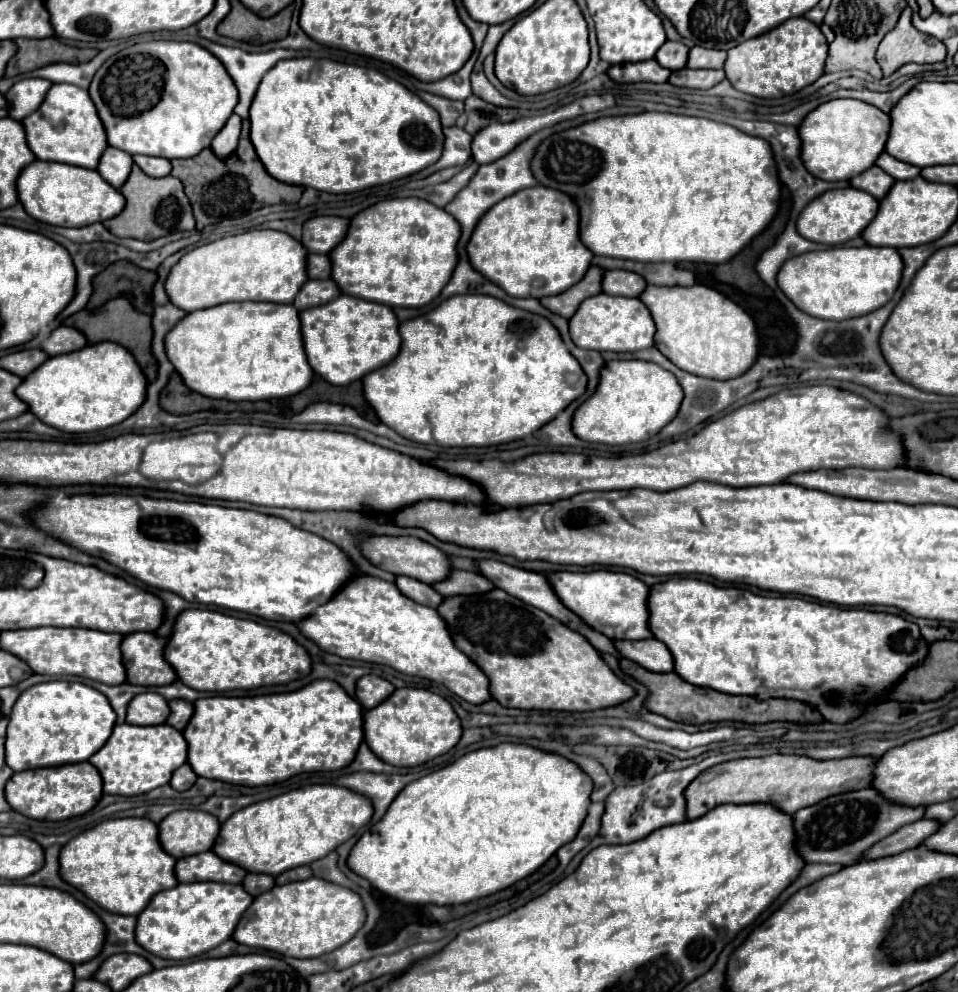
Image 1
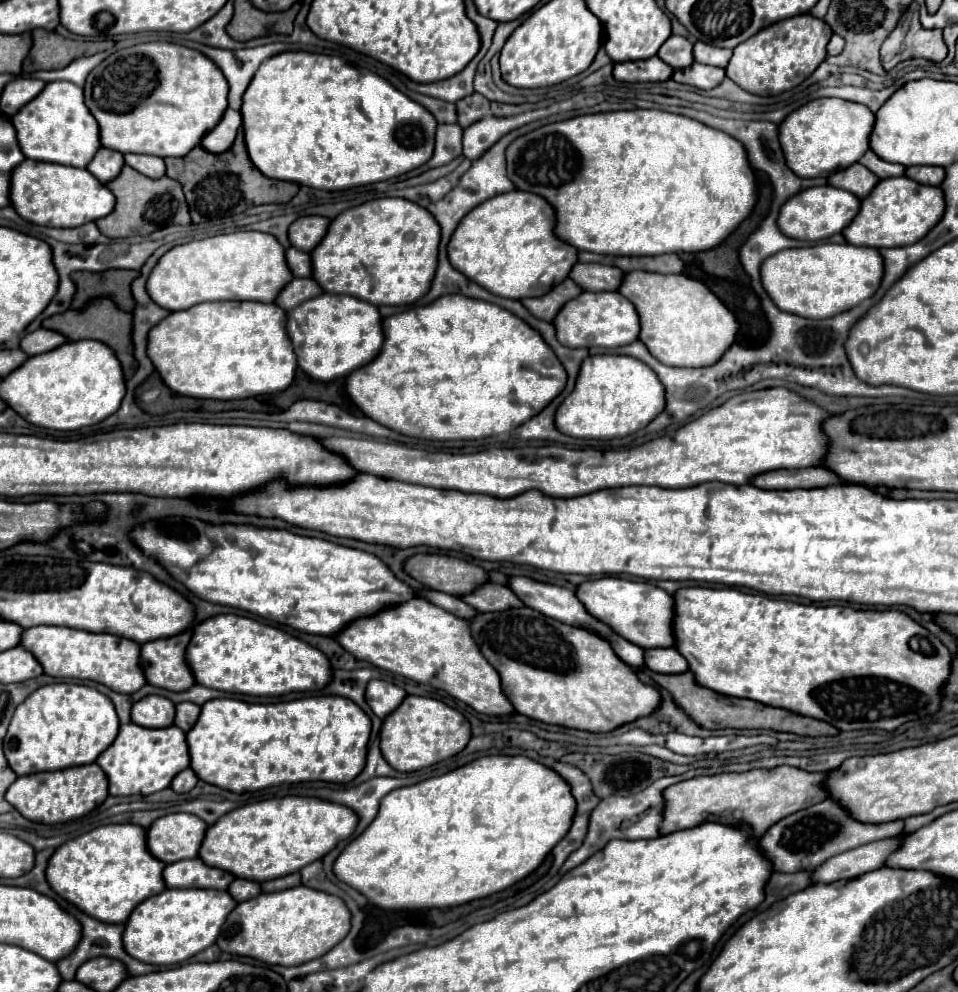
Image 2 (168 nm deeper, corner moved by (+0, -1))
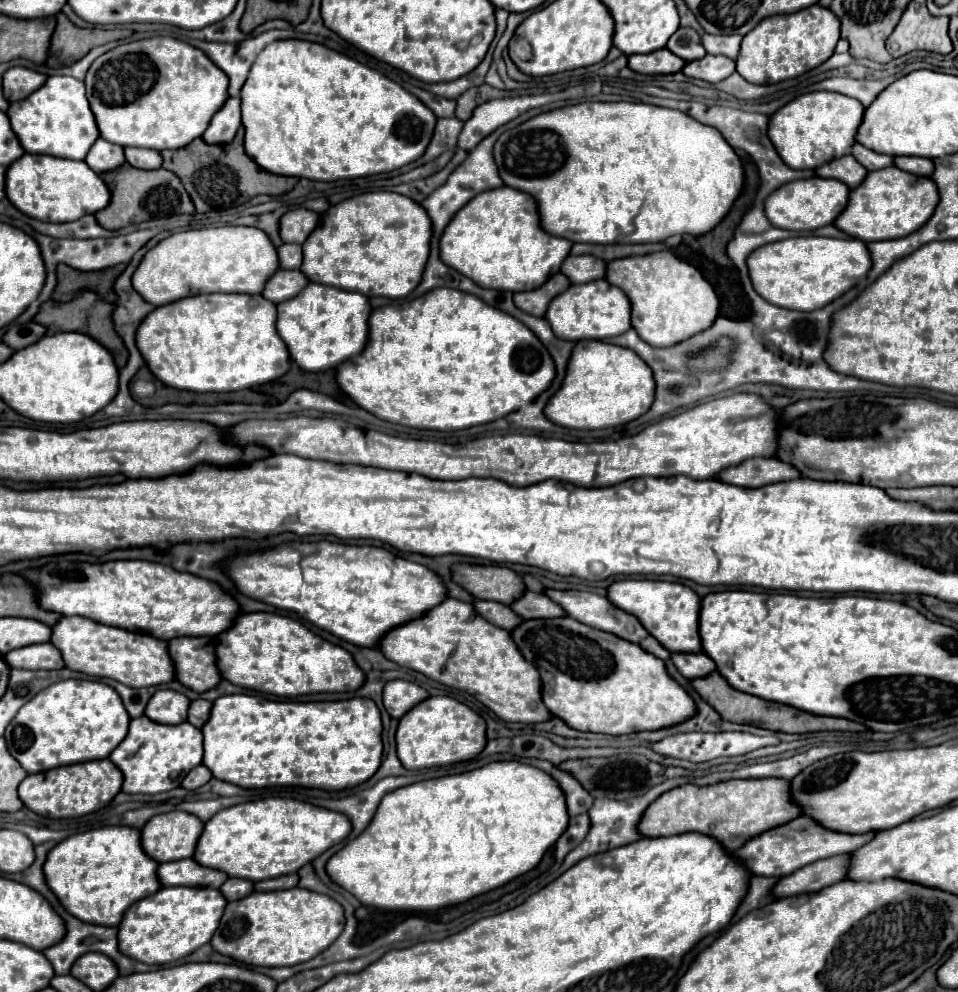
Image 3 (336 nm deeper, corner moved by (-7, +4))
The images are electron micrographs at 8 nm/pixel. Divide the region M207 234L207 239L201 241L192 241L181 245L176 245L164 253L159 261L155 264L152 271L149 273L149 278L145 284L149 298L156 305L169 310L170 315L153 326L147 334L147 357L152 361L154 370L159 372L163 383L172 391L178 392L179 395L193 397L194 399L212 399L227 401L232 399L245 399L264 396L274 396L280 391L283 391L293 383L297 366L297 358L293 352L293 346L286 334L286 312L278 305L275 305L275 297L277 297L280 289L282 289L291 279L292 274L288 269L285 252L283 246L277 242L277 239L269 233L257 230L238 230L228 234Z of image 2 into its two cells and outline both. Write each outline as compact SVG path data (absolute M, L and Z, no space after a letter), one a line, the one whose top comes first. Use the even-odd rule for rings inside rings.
M238 230L228 234L207 234L207 239L192 241L176 245L164 253L149 273L145 284L149 298L156 305L169 310L169 312L189 309L206 301L219 302L220 300L230 301L259 301L274 303L280 289L291 279L292 274L288 269L283 246L269 233L257 230Z
M206 301L170 312L147 334L147 357L163 383L179 395L227 401L274 396L293 383L297 358L285 329L286 312L274 303Z

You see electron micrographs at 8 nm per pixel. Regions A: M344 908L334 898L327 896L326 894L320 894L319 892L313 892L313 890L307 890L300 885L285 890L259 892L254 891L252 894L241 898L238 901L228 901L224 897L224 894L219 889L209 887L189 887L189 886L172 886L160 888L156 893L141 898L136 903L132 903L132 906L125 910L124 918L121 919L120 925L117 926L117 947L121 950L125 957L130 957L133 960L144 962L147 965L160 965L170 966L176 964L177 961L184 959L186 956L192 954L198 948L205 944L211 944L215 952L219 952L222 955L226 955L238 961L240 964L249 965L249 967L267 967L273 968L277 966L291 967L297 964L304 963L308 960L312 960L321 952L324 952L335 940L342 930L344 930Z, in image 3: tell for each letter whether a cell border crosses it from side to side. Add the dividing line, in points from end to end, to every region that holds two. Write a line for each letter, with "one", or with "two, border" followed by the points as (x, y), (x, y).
A: two, border (229, 901), (224, 906), (219, 925), (215, 929), (210, 942)

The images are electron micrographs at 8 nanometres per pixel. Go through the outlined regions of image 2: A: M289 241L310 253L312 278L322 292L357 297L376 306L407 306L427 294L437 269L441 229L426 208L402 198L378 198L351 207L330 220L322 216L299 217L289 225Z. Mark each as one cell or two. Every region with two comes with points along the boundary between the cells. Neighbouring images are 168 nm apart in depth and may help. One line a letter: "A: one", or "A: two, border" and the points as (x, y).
A: two, border (330, 220), (324, 235), (310, 252)

